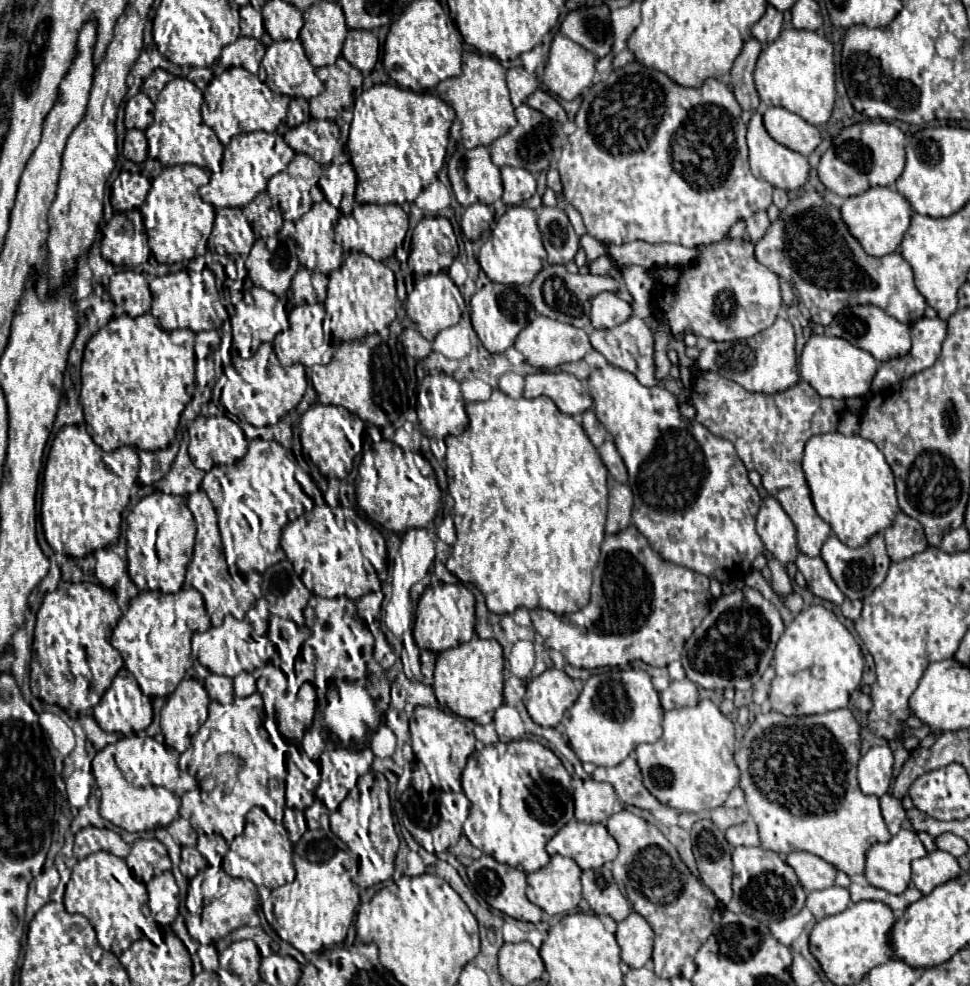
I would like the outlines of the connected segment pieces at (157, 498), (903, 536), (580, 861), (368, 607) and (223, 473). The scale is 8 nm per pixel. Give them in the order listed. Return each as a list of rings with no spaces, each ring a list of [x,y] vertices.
[[[156,490],[143,497],[127,517],[127,569],[141,591],[177,593],[183,587],[185,569],[191,563],[195,545],[195,521],[185,497]]]
[[[897,511],[893,525],[883,531],[883,537],[891,561],[901,561],[927,549],[923,525],[913,517],[907,517],[903,511]]]
[[[569,821],[547,843],[547,853],[571,857],[581,869],[599,869],[617,857],[617,841],[601,823]]]
[[[381,591],[379,593],[367,593],[367,595],[363,595],[361,599],[355,601],[359,617],[367,623],[373,623],[379,617],[381,603],[383,603],[383,593]]]
[[[253,439],[243,460],[243,468],[215,465],[205,473],[201,483],[201,489],[211,499],[219,517],[229,573],[240,576],[249,571],[263,573],[267,567],[285,559],[280,539],[281,529],[290,521],[291,499],[301,503],[305,511],[325,503],[322,492],[311,476],[290,459],[290,453],[277,441]]]

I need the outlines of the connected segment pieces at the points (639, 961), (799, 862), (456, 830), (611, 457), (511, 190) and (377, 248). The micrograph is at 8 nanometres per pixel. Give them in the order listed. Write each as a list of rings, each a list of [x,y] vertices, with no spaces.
[[[631,913],[625,921],[617,923],[615,937],[621,947],[623,963],[633,969],[645,967],[645,963],[651,959],[655,939],[655,933],[649,923],[639,913]]]
[[[793,851],[793,853],[789,853],[787,863],[795,869],[805,891],[825,889],[825,887],[831,887],[835,883],[837,869],[813,853]]]
[[[448,806],[448,820],[444,820],[447,817],[440,817],[438,825],[432,831],[436,853],[457,844],[463,834],[463,823],[468,814],[469,806]]]
[[[607,435],[605,443],[599,447],[599,455],[601,455],[607,471],[611,473],[611,477],[615,481],[619,481],[619,483],[627,483],[627,469],[625,469],[625,463],[623,463],[623,459],[621,459],[611,435]]]
[[[501,167],[503,179],[503,203],[505,205],[519,205],[527,201],[535,193],[535,177],[531,171],[521,167]]]
[[[355,205],[351,216],[342,215],[335,225],[336,241],[344,251],[363,251],[375,261],[385,261],[403,243],[407,233],[407,213],[399,205]]]

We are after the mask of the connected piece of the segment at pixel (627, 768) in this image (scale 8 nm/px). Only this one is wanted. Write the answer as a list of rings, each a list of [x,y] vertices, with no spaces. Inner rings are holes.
[[[627,757],[615,767],[597,767],[593,771],[595,781],[607,781],[615,787],[619,799],[627,805],[635,805],[647,811],[661,807],[661,803],[643,787],[639,765],[633,757]]]

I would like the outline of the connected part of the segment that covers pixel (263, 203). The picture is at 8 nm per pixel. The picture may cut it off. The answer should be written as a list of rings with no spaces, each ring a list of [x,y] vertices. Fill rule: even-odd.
[[[265,193],[243,208],[248,222],[257,230],[261,238],[269,238],[277,235],[283,225],[283,218],[277,209],[273,209],[271,200]]]

